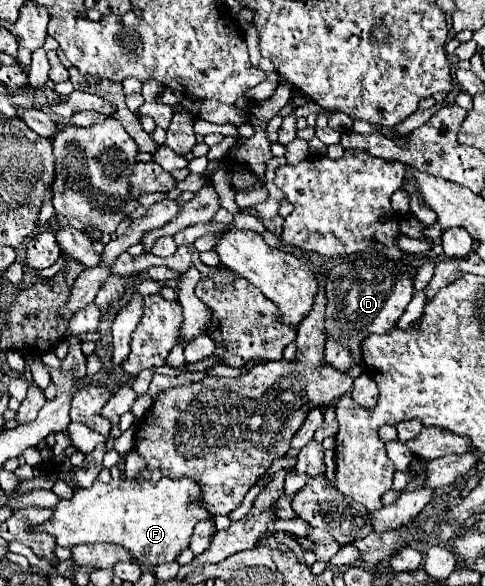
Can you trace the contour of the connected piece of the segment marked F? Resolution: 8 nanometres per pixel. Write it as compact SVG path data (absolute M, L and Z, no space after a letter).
M162 478L160 482L134 482L134 480L110 480L108 484L104 482L94 482L92 488L76 488L74 496L70 500L60 500L54 506L54 516L36 526L36 532L48 532L56 538L58 546L78 546L78 544L94 544L94 542L112 542L118 546L124 546L130 550L142 564L164 564L172 562L178 558L180 550L188 546L188 538L192 536L192 530L196 522L200 520L210 520L212 512L202 508L200 504L192 504L192 496L200 496L200 486L194 484L192 478Z

